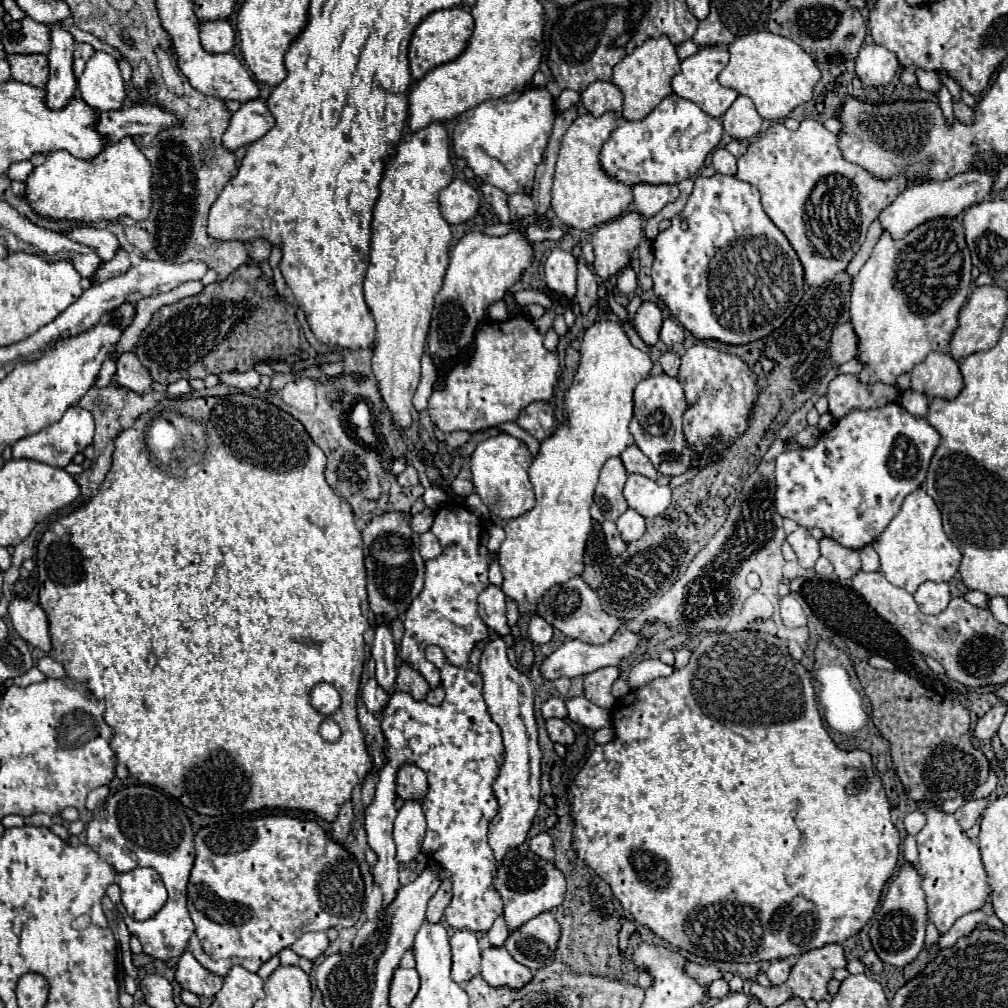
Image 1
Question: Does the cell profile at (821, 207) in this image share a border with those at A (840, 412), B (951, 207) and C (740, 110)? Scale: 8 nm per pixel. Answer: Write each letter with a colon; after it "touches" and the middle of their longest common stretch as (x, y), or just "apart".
A: apart
B: touches (895, 197)
C: touches (757, 135)

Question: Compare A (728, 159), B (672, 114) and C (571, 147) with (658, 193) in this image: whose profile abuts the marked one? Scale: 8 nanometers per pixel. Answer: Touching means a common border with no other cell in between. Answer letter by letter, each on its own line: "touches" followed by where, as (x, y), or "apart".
A: apart
B: touches (654, 184)
C: touches (632, 197)

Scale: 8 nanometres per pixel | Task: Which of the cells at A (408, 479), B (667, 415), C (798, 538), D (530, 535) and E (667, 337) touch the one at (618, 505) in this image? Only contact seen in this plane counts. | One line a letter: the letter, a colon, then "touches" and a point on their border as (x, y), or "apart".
A: apart
B: apart
C: apart
D: touches (596, 485)
E: apart

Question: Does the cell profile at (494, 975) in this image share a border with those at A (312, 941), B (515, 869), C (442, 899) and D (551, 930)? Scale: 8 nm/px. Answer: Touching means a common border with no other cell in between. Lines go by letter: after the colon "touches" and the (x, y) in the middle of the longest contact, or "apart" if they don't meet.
A: apart
B: apart
C: apart
D: touches (518, 962)

